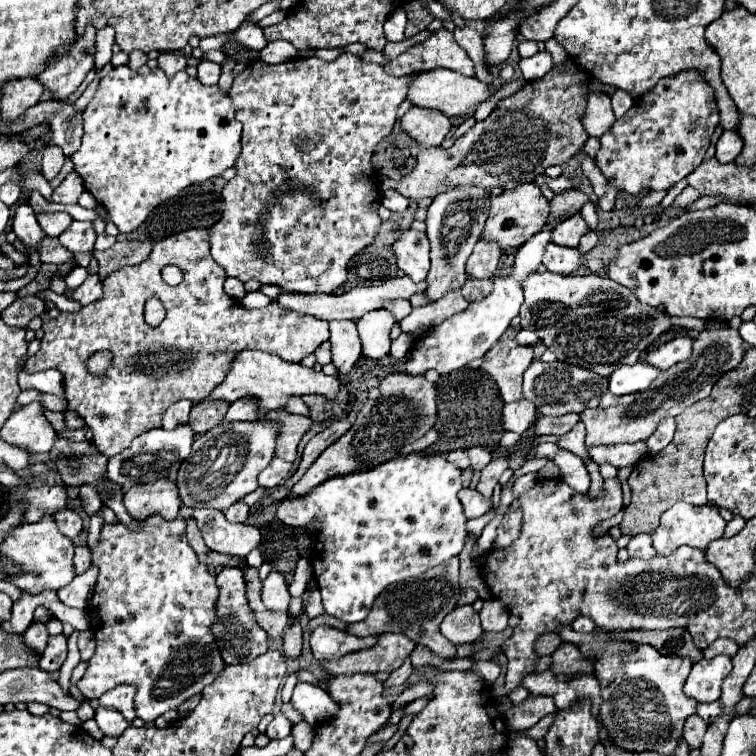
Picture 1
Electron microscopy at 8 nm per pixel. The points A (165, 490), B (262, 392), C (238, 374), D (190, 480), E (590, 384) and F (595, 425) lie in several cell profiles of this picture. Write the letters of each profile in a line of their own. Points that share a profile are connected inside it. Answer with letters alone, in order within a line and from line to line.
A
B C
D
E
F

